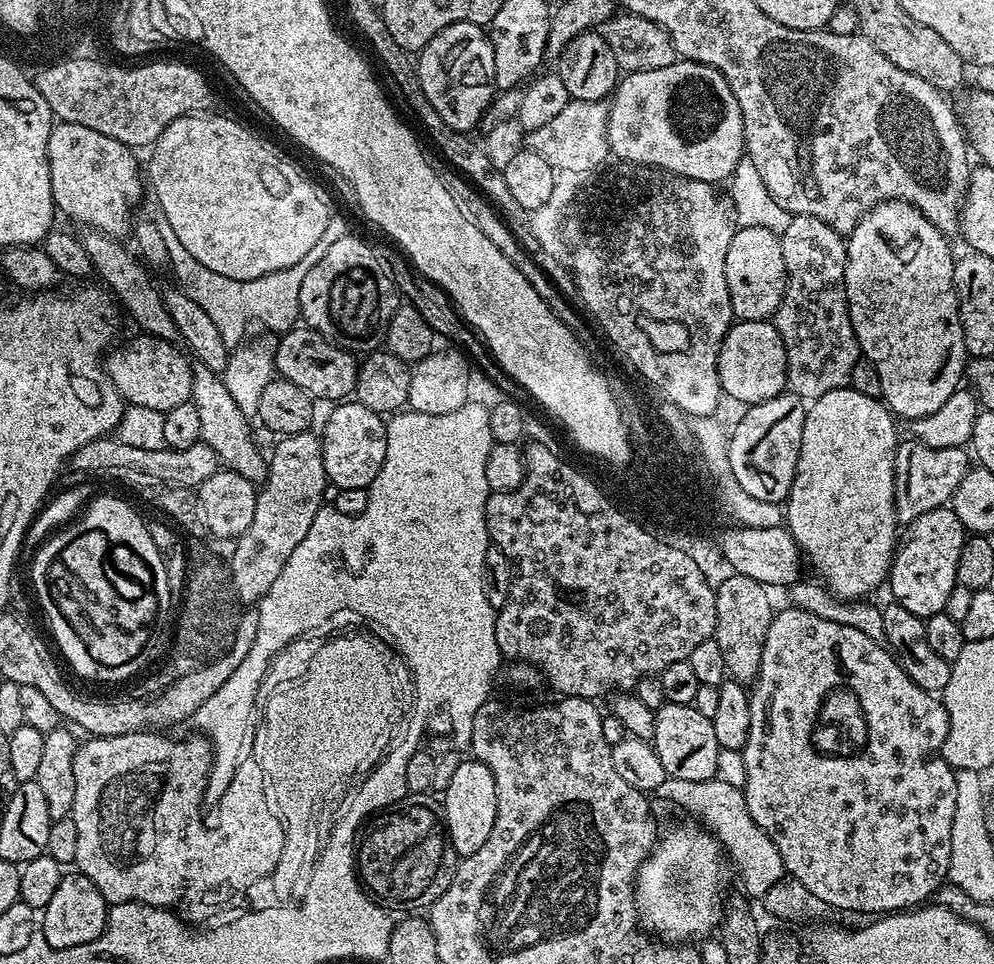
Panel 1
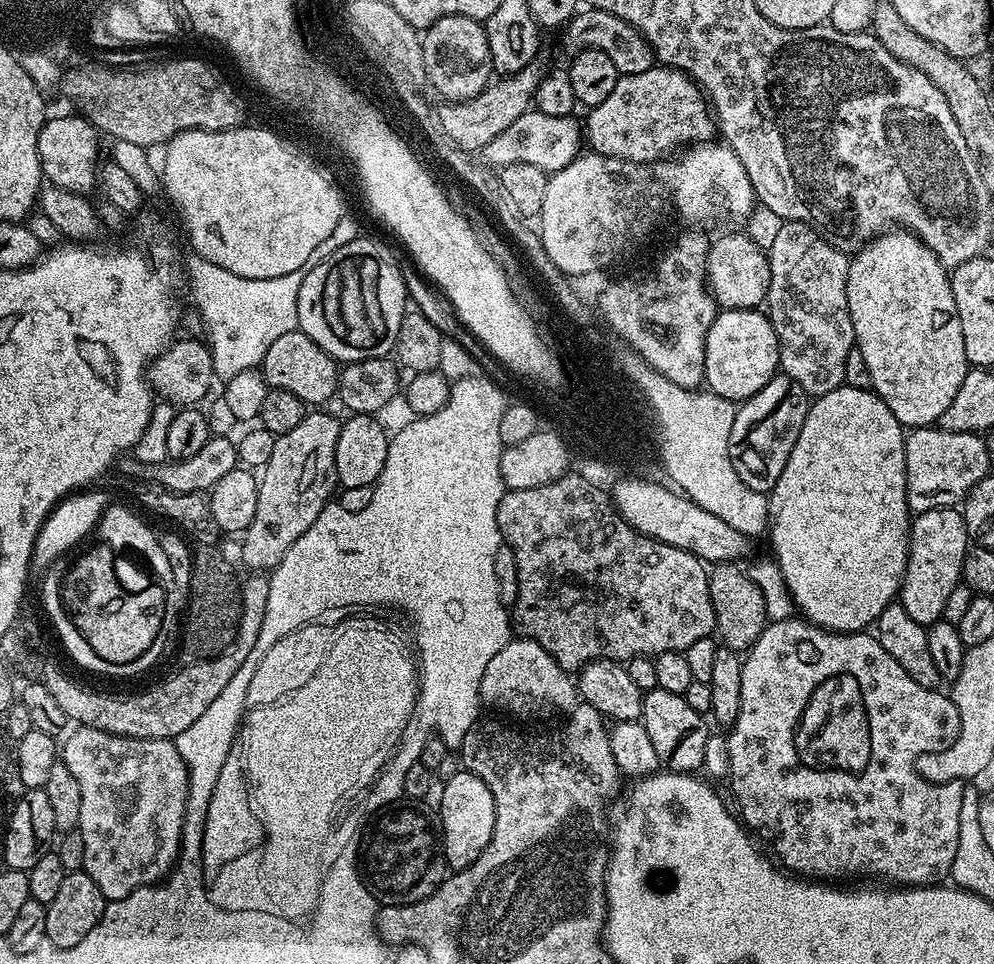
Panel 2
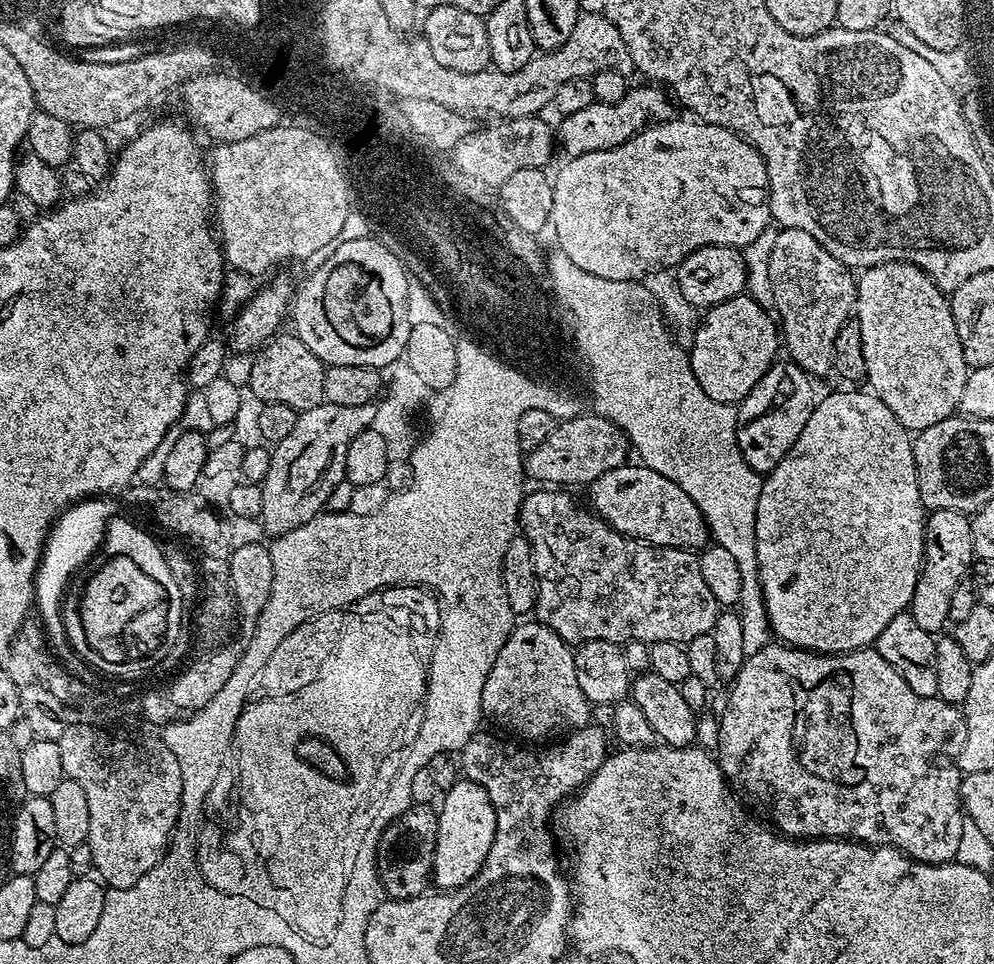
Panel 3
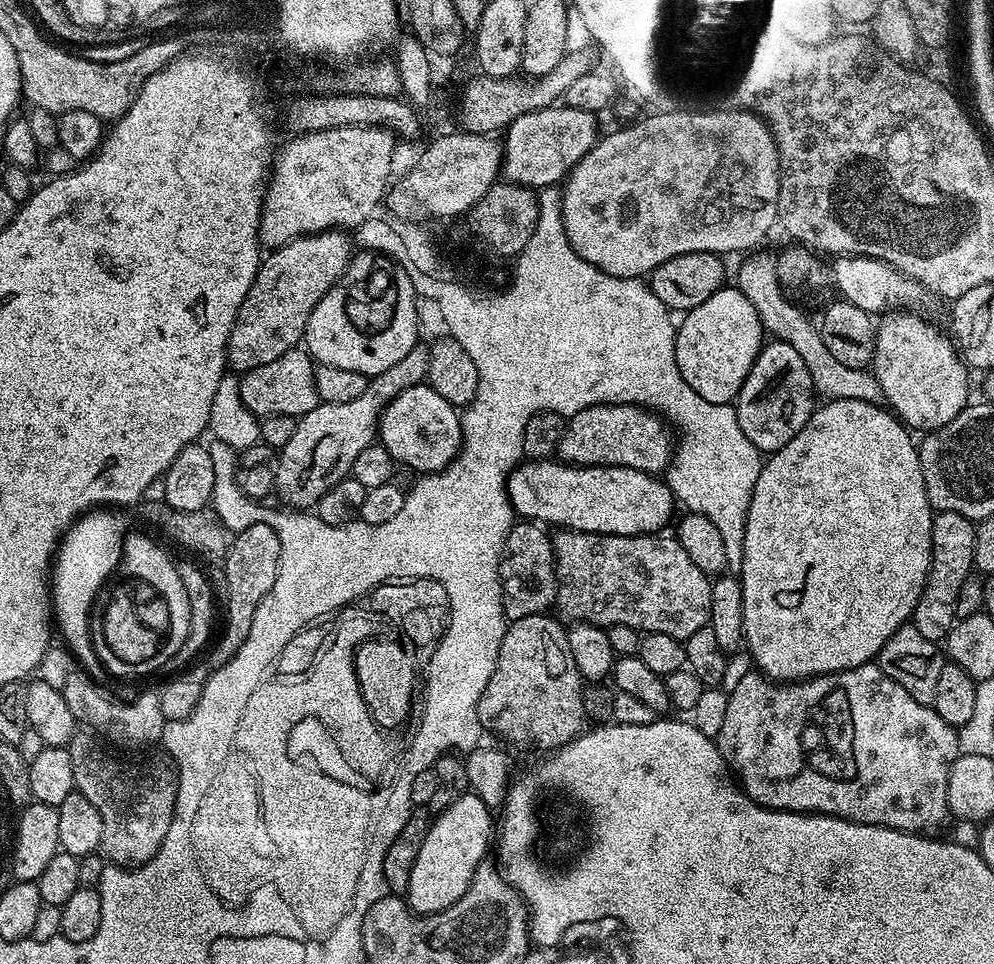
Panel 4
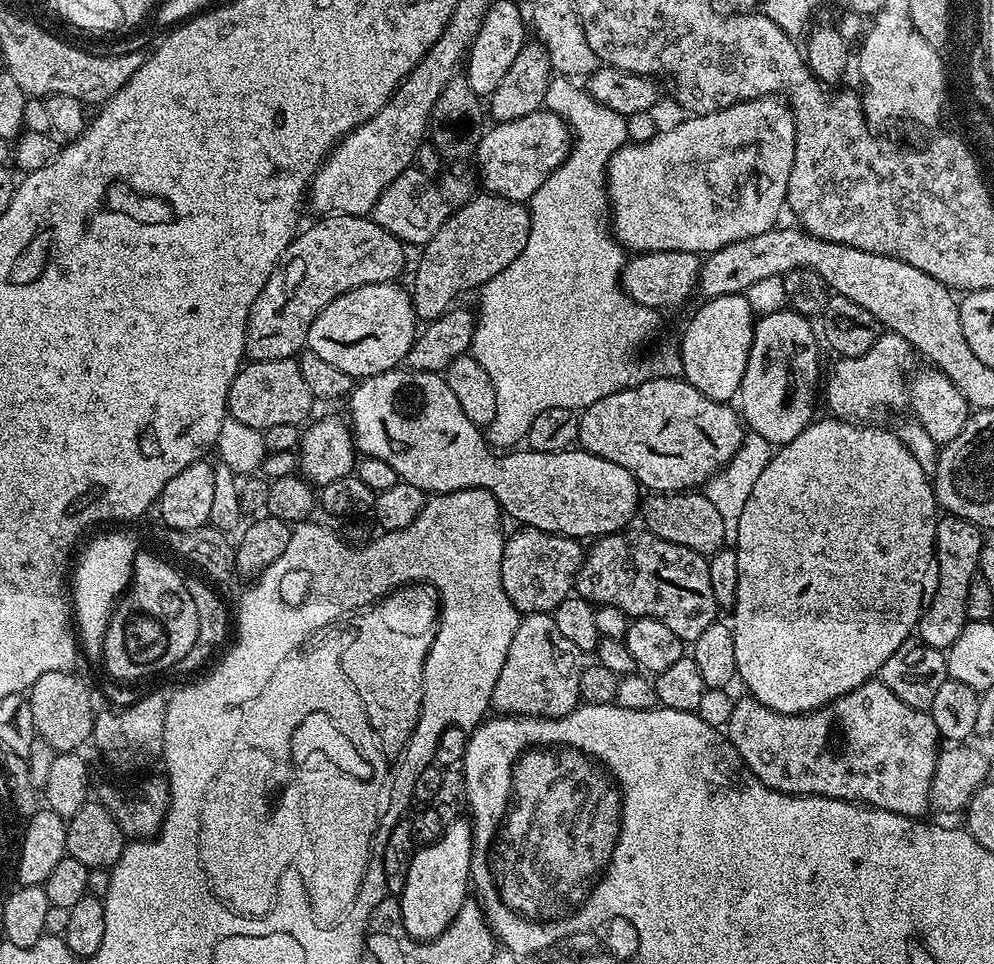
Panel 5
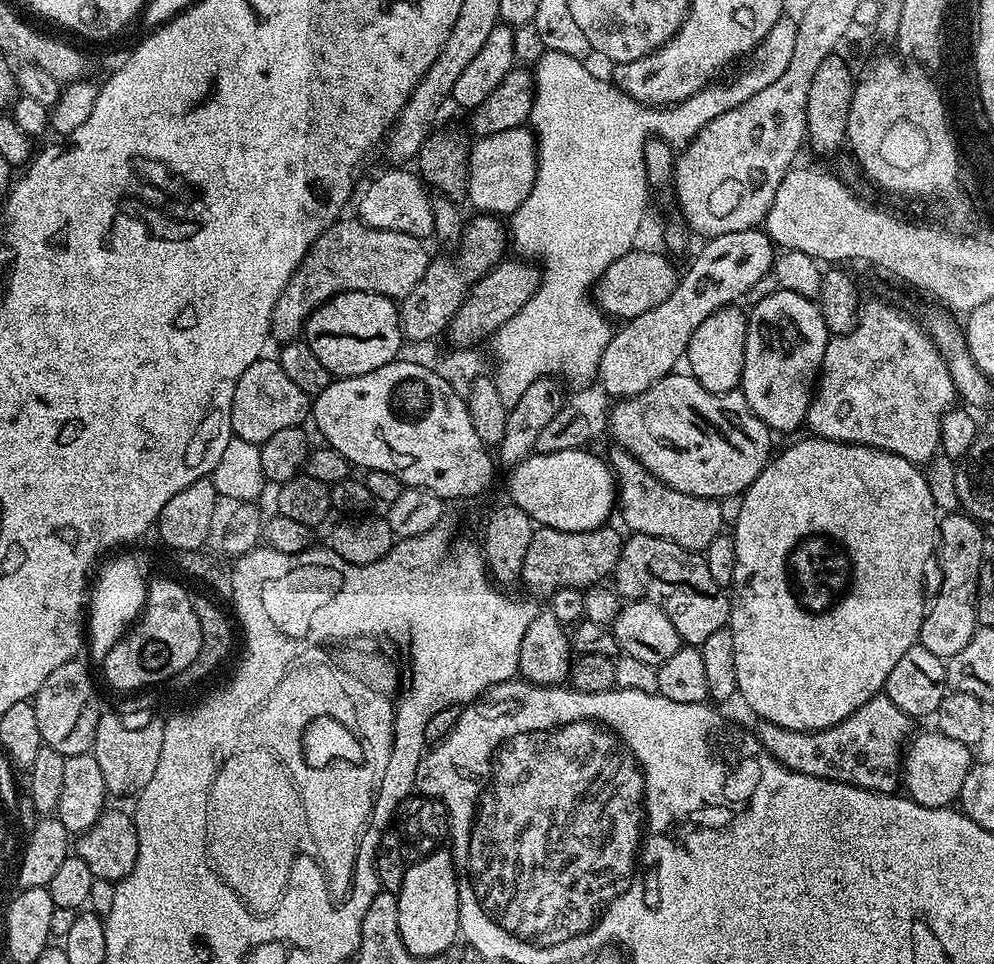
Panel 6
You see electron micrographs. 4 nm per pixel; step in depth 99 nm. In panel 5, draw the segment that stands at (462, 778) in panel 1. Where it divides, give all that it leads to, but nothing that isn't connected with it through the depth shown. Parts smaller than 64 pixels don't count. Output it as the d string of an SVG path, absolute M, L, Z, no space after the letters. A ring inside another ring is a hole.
M459 818L450 822L435 841L417 847L410 862L406 886L398 893L402 922L408 934L425 942L441 936L469 899L471 878L472 825Z

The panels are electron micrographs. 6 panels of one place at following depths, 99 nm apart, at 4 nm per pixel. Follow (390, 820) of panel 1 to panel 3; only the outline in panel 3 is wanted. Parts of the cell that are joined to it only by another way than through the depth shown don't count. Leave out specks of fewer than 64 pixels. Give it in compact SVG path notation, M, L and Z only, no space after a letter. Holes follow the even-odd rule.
M413 806L407 808L401 816L397 816L383 829L380 835L380 846L376 850L376 869L384 887L385 897L393 900L405 900L415 896L425 895L427 884L430 884L432 874L432 859L436 849L436 835L438 834L437 813L428 806Z

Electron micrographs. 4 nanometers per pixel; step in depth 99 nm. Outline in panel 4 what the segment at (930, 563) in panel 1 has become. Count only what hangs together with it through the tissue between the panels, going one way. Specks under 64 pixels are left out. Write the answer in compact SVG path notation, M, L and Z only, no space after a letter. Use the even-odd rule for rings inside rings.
M936 512L932 517L932 568L918 606L912 612L911 623L922 634L937 642L947 641L950 630L957 622L956 603L962 582L974 572L976 524L962 514Z

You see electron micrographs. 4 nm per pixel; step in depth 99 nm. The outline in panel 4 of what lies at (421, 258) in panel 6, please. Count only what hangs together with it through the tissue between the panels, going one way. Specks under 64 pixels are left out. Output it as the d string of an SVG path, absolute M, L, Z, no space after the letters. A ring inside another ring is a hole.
M329 230L326 232L315 232L313 236L299 236L297 240L292 240L289 244L281 244L275 250L263 257L260 270L256 274L255 282L248 291L248 300L260 300L260 308L249 307L248 316L256 320L256 328L243 328L237 326L232 329L228 339L228 363L229 369L243 374L249 372L251 368L262 366L266 362L274 362L274 358L280 358L286 354L286 350L297 347L305 339L308 331L308 319L318 306L318 302L327 294L330 289L340 283L341 276L344 275L345 268L352 263L354 255L354 240L347 231Z

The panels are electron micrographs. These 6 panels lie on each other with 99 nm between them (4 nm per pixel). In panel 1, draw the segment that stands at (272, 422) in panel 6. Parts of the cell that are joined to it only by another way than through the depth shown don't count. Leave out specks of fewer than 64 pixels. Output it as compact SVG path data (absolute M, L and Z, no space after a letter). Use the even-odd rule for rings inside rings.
M293 326L277 340L280 341L274 344L274 355L279 379L302 386L302 390L306 390L317 401L340 402L355 393L360 366L357 357L347 348L327 340L321 332L307 326Z

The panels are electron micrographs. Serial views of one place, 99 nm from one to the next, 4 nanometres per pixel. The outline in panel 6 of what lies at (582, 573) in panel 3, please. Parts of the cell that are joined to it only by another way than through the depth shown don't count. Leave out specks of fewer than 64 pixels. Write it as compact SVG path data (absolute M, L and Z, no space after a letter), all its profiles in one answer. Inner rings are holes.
M632 534L623 541L620 557L614 573L614 587L625 601L645 600L654 602L674 622L674 630L678 630L681 641L688 646L699 646L714 634L714 630L725 627L730 620L730 596L727 591L710 574L710 566L706 566L703 555L691 552L666 538L654 538L650 534Z

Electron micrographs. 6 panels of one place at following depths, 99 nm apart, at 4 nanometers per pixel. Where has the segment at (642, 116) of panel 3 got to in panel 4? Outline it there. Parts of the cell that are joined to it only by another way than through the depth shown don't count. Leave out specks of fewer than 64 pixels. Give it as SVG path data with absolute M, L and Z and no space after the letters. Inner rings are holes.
M567 106L540 108L514 118L502 136L502 176L507 183L543 190L559 185L573 166L596 145L597 113Z

